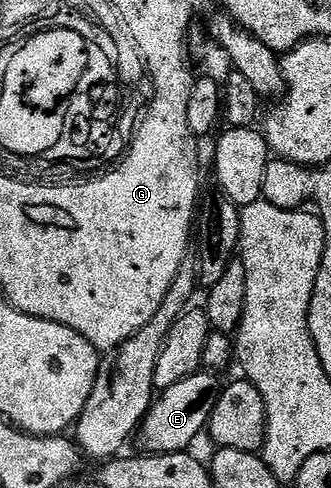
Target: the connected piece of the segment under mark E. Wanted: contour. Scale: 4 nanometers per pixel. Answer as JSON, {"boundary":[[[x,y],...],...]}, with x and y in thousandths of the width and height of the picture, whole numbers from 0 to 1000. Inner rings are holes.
{"boundary":[[[595,764],[514,789],[462,816],[459,836],[435,852],[417,877],[417,900],[435,906],[432,922],[447,928],[538,928],[565,924],[601,891],[619,889],[628,857],[653,828],[653,811],[671,785],[640,764]]]}

